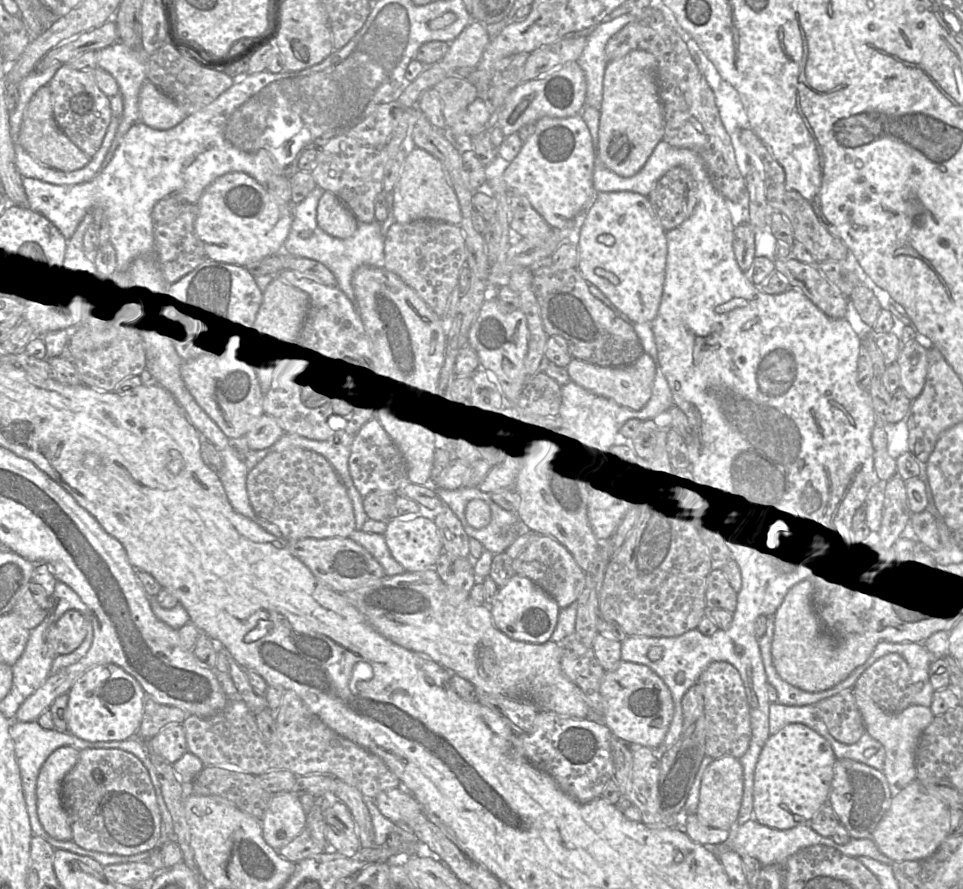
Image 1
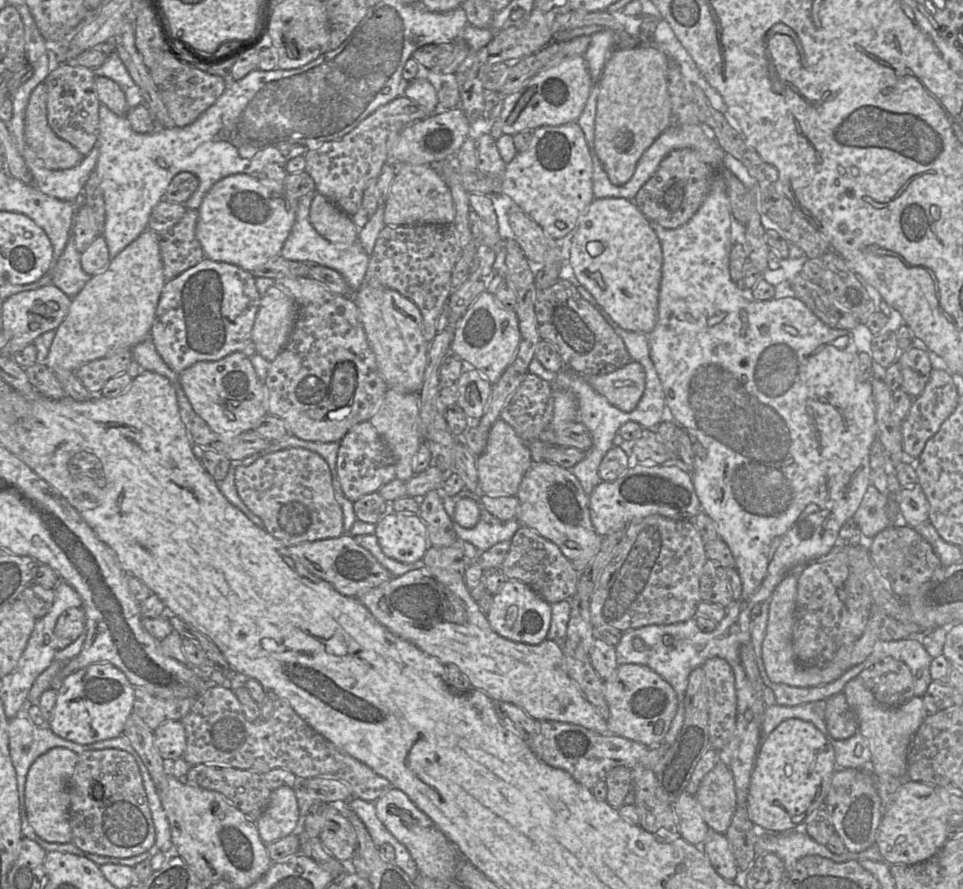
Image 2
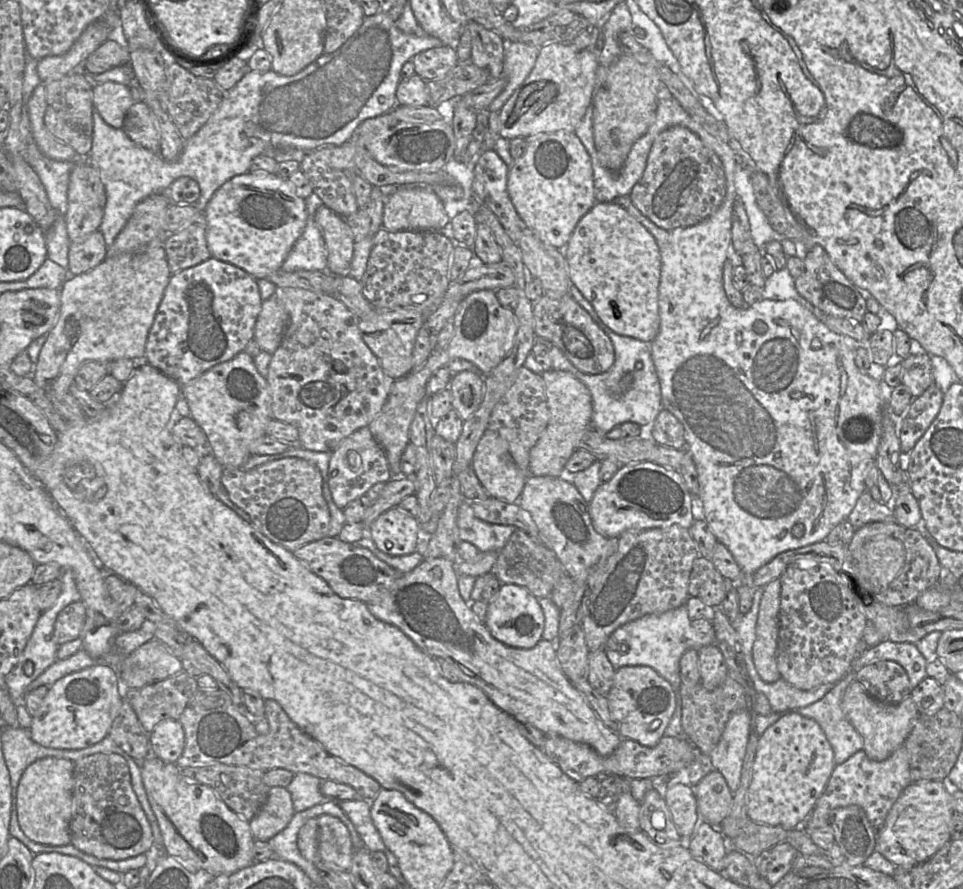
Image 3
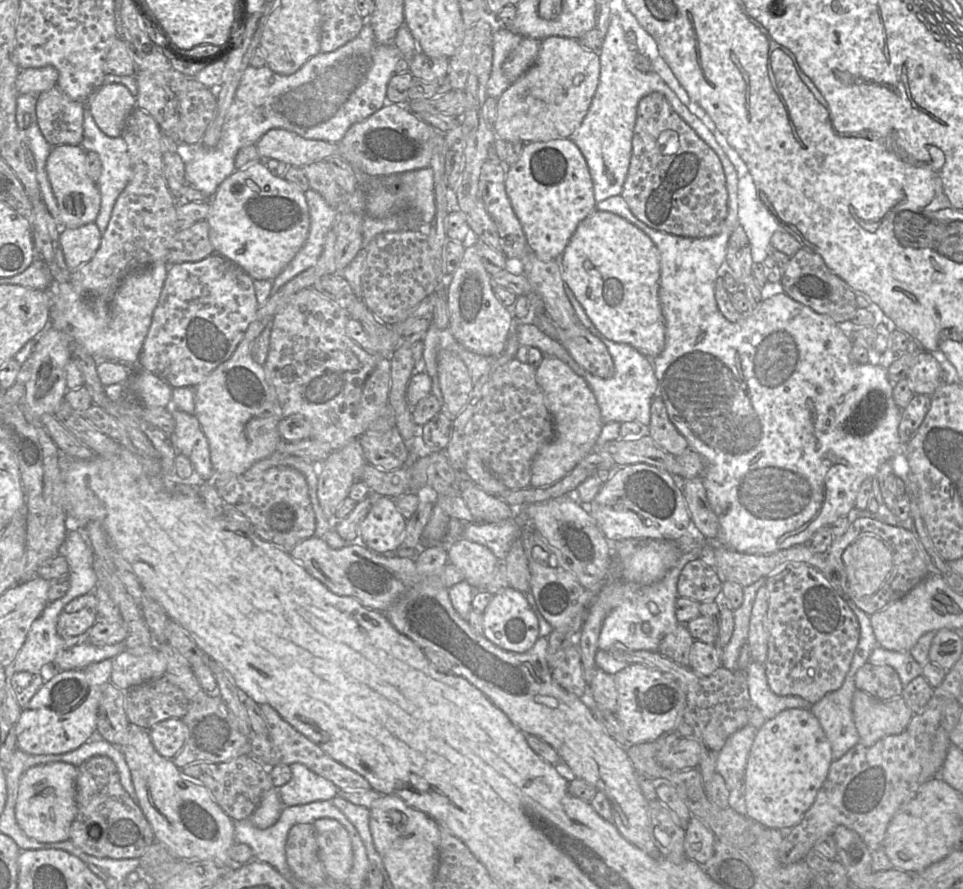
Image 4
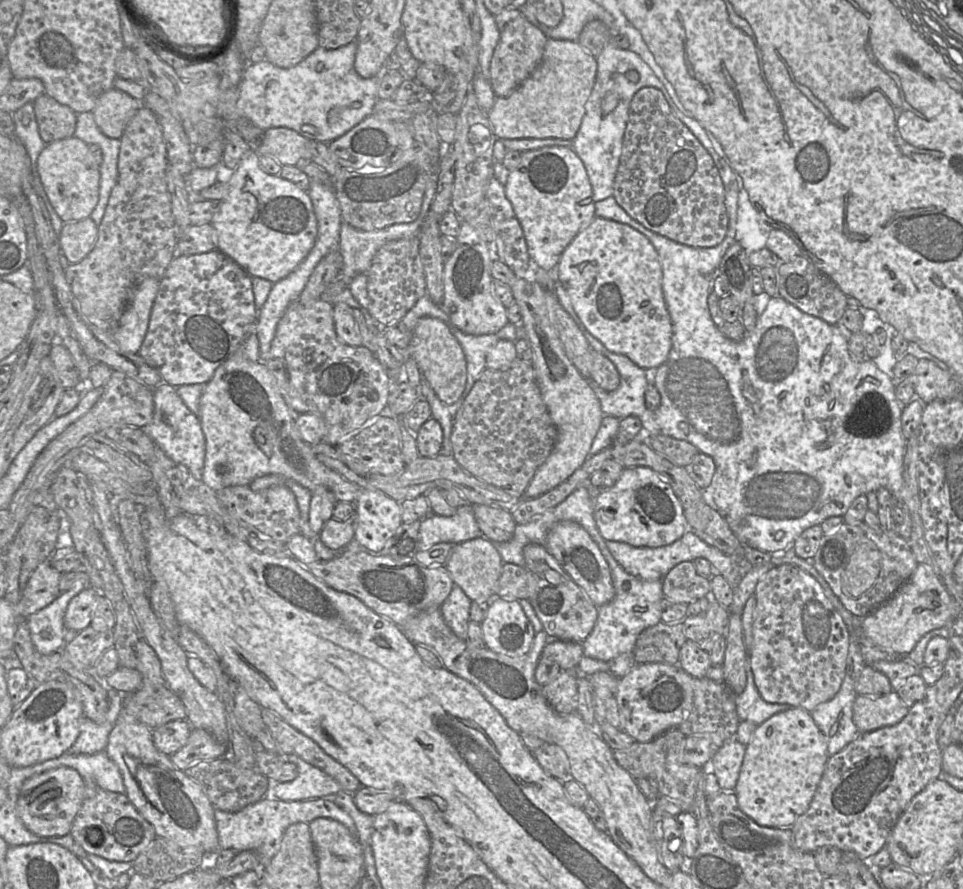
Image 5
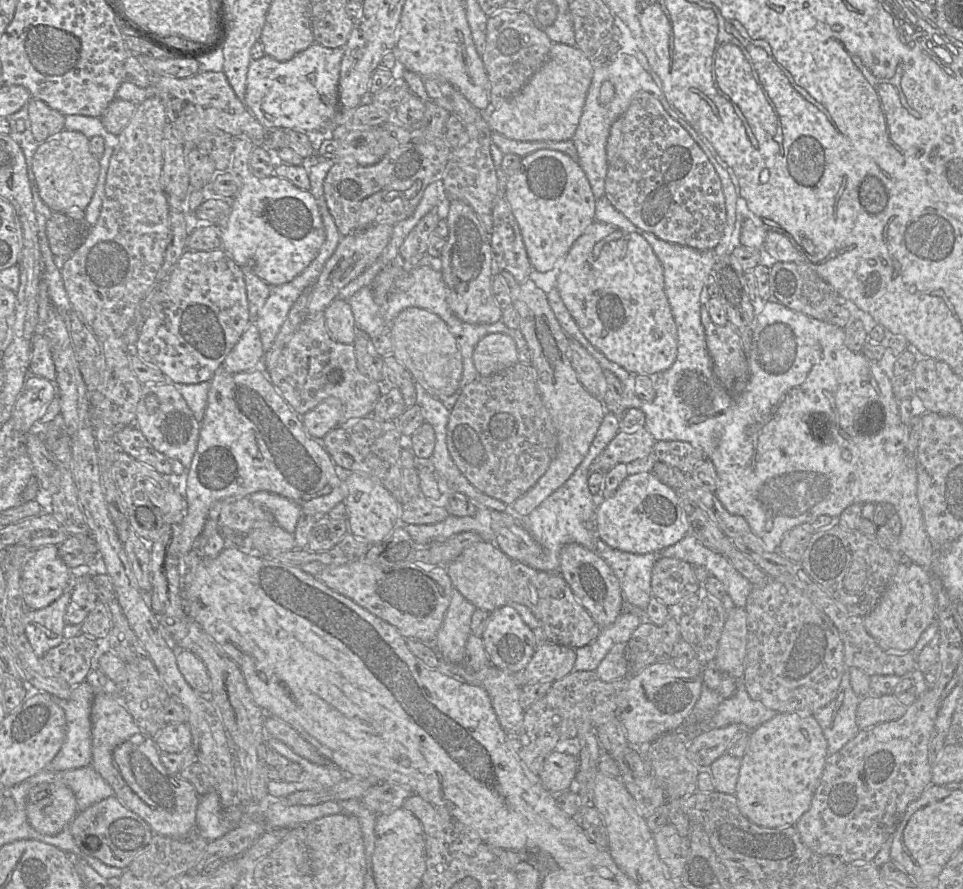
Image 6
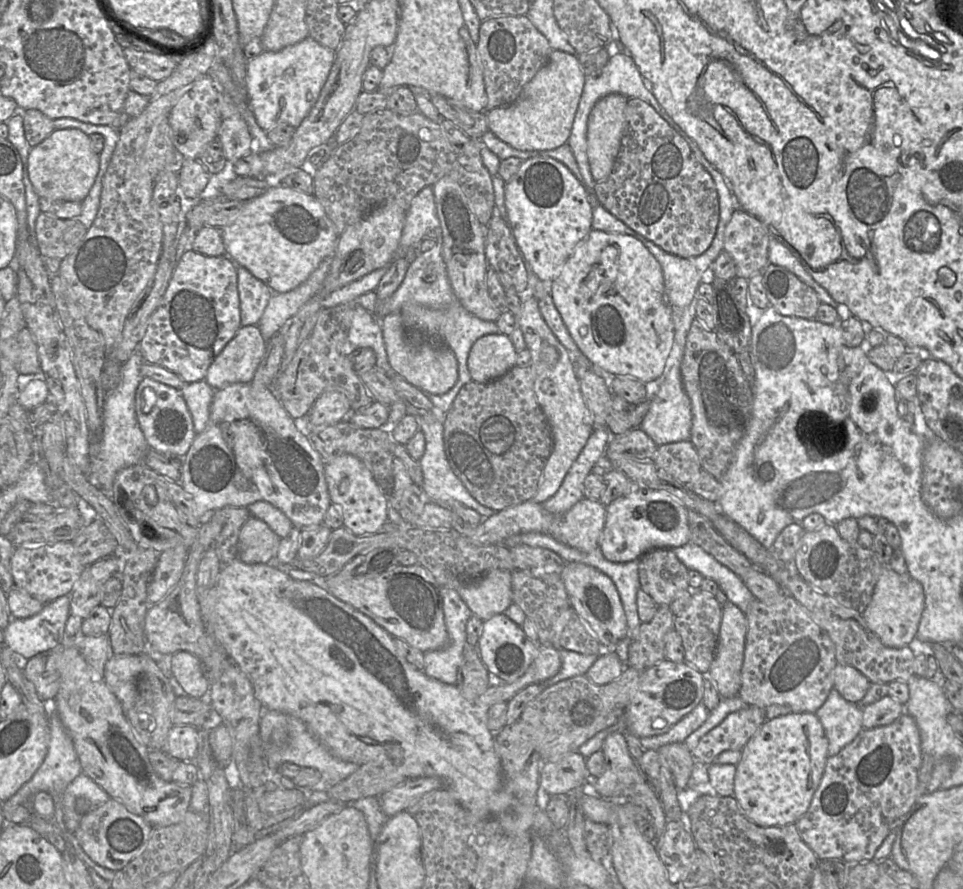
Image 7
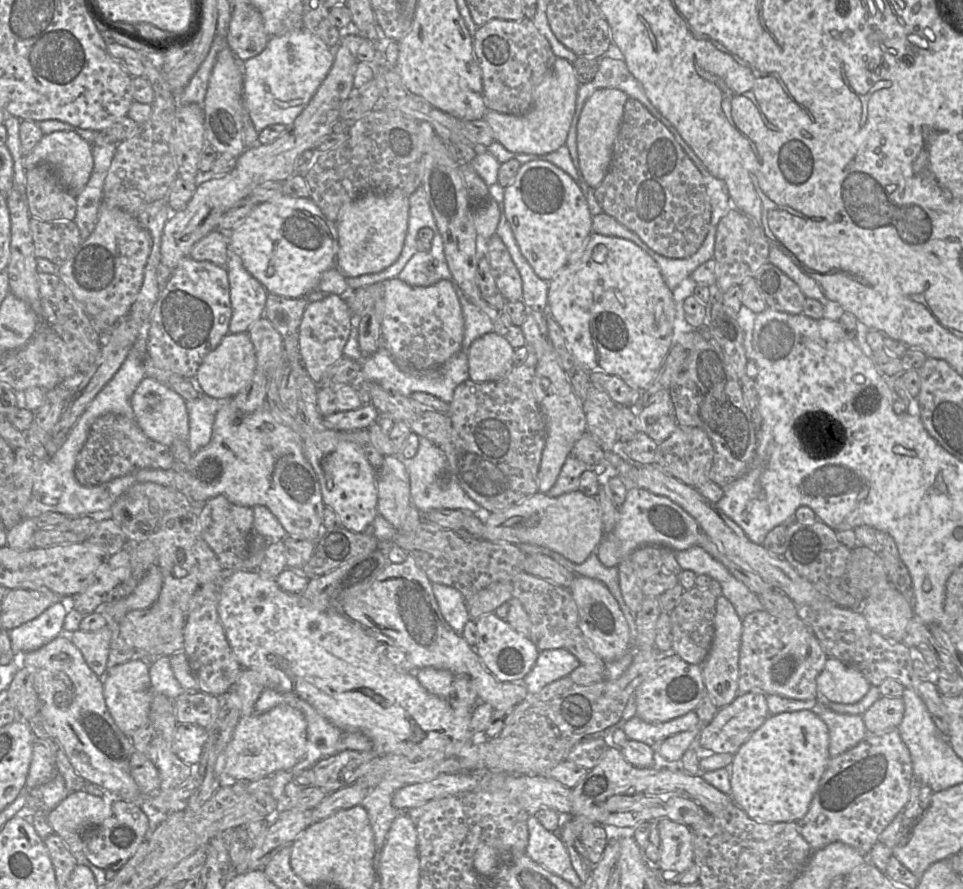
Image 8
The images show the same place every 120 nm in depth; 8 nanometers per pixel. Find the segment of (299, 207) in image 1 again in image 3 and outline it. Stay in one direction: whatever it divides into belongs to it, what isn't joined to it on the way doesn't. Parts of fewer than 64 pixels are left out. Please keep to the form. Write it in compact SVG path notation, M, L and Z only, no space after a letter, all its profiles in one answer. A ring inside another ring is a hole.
M313 192L305 199L305 203L307 209L306 226L284 260L281 267L282 271L327 270L327 249L323 234L315 221L315 213L323 205L323 202Z

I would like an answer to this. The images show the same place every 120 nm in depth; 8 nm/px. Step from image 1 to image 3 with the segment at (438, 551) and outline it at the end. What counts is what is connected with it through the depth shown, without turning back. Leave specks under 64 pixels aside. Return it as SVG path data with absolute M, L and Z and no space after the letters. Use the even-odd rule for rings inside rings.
M393 507L382 513L369 529L377 548L391 556L408 555L417 551L422 528L417 518Z

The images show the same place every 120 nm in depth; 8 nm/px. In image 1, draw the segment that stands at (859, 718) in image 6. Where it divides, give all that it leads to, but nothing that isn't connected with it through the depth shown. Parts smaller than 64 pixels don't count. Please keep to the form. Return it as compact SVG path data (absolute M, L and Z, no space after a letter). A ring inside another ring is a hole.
M853 688L857 707L862 715L865 731L879 741L885 749L883 774L889 785L904 788L916 779L915 754L924 730L931 724L934 715L929 707L911 704L898 713L892 713L876 704L868 695Z

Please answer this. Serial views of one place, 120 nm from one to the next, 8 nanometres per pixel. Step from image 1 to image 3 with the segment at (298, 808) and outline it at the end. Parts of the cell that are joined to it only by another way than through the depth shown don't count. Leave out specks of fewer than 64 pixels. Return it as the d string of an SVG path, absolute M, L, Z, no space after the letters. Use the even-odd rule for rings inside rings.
M285 787L270 788L265 803L249 821L252 836L267 842L289 824L294 813L289 791Z

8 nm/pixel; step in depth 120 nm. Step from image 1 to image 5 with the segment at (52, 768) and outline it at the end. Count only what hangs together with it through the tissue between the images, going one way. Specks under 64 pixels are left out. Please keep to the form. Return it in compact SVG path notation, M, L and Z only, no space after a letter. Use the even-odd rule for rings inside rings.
M52 769L24 781L17 800L18 815L24 826L37 836L65 836L70 833L84 797L85 781L75 769Z

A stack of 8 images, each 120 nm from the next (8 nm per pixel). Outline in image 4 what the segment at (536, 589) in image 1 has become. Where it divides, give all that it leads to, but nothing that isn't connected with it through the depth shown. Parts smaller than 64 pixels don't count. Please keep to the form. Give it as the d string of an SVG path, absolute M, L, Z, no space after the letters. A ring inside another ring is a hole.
M512 587L501 590L483 613L483 635L496 646L516 653L531 649L539 637L539 623L525 593Z

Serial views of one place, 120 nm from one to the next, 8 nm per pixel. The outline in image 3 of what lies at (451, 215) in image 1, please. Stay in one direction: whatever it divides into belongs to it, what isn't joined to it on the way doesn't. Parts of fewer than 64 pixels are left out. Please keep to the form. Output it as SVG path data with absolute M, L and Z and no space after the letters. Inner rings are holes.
M397 187L385 200L382 227L389 231L441 230L448 226L444 204L426 187Z

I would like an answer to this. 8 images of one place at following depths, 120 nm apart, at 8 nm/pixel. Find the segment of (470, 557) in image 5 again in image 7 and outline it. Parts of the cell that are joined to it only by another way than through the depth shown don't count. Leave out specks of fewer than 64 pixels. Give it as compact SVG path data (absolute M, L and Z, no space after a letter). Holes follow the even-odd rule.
M494 569L485 575L462 581L457 587L463 601L470 608L472 615L487 620L503 613L512 601L512 572Z

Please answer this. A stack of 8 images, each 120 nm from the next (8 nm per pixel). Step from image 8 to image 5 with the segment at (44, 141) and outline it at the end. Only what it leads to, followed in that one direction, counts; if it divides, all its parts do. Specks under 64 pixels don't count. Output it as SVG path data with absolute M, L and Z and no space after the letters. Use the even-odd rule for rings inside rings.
M75 136L46 144L37 170L50 203L64 223L90 217L99 200L100 170L91 164L88 144Z

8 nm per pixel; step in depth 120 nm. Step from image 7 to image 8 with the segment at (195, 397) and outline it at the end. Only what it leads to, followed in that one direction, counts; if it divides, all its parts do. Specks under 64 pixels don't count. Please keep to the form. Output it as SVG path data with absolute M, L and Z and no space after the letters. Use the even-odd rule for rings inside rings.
M205 394L186 401L189 418L187 444L191 454L196 453L209 443L216 413L223 401Z

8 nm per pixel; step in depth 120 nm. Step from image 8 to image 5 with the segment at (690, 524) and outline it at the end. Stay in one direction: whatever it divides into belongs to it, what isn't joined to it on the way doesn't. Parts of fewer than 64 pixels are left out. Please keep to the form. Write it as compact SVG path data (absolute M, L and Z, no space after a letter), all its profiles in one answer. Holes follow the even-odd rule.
M645 466L624 468L619 479L612 487L600 490L599 495L594 499L593 515L597 529L605 541L609 540L624 542L634 547L660 547L668 545L681 538L682 535L688 530L688 523L684 516L684 511L671 486L660 478L654 470Z

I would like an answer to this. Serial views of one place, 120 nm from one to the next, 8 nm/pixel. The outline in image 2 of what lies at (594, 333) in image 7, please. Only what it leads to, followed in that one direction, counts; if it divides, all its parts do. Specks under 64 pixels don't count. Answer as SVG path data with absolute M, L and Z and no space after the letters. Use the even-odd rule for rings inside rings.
M594 198L572 233L568 263L577 280L621 328L646 335L655 328L662 280L662 249L649 219L633 200Z

